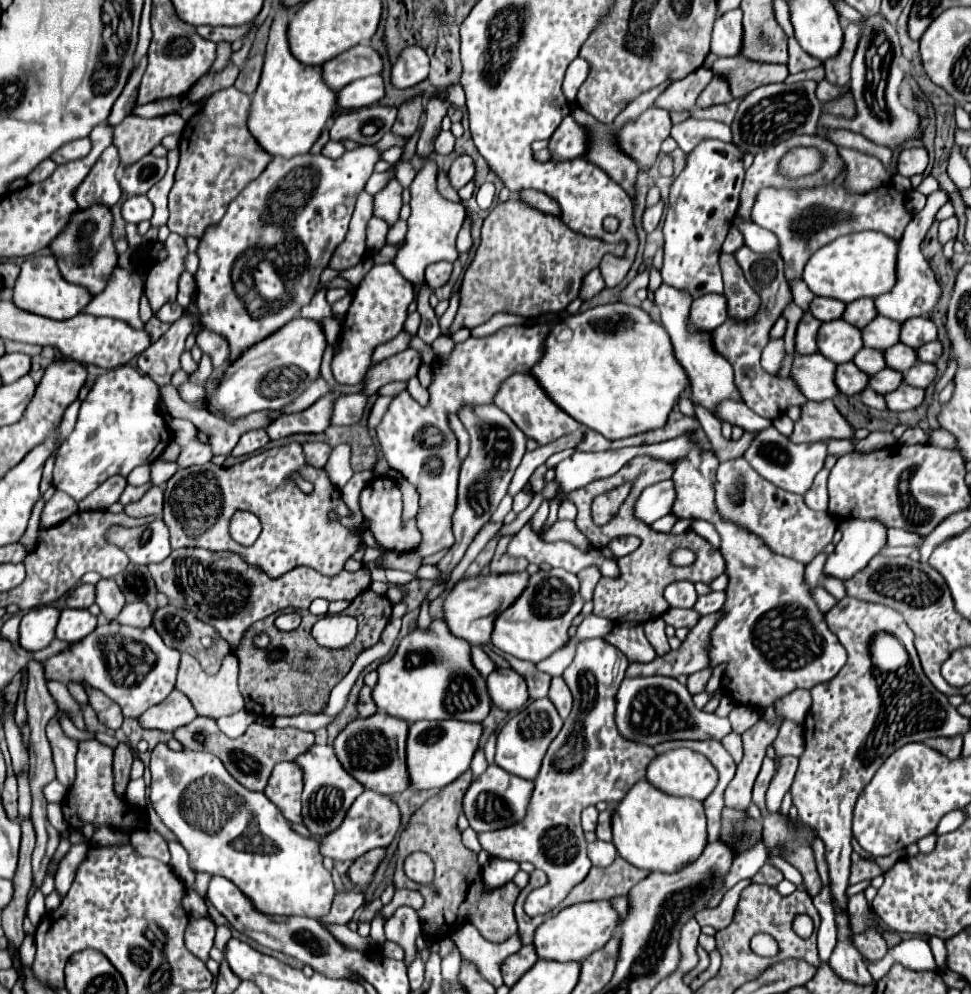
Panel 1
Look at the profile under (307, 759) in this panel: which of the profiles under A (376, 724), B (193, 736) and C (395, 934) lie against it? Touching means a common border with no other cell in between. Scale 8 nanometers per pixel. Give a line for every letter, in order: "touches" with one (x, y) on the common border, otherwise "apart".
A: touches (347, 770)
B: touches (303, 753)
C: apart

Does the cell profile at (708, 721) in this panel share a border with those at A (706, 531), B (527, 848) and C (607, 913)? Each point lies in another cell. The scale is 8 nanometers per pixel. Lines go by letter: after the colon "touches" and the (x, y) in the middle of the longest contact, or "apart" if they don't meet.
A: apart
B: touches (616, 724)
C: apart

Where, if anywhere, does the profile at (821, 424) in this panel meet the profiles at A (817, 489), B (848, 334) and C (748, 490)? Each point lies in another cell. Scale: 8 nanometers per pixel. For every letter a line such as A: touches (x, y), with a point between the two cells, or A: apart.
A: apart
B: apart
C: apart

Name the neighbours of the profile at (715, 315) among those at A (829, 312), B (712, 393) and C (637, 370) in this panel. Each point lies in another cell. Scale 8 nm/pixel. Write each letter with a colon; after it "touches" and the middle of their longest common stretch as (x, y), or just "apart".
A: apart
B: touches (690, 320)
C: apart

